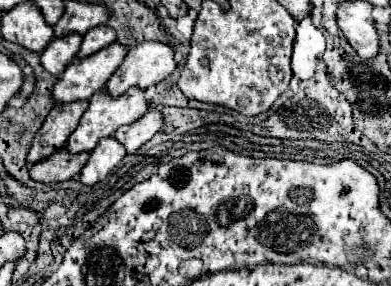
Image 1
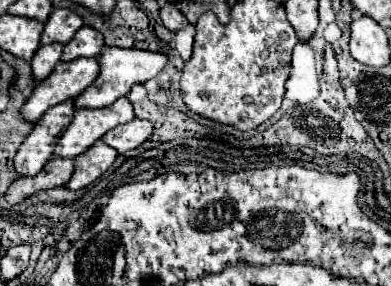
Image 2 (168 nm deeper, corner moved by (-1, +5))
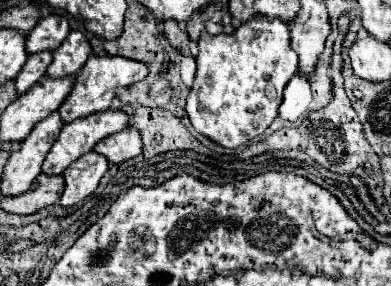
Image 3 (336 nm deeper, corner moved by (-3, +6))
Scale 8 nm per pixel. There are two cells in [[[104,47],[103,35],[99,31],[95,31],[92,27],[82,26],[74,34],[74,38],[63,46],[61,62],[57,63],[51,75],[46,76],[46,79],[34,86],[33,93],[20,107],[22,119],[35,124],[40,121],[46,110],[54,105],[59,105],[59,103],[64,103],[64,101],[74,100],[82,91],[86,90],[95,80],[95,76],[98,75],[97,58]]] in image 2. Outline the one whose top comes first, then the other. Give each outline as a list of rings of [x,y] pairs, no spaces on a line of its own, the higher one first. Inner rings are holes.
[[[82,26],[74,38],[63,46],[61,62],[75,61],[80,58],[98,58],[105,43],[103,35],[92,27]]]
[[[97,58],[57,63],[51,75],[34,86],[33,93],[20,107],[20,116],[28,123],[37,123],[46,110],[78,97],[92,84],[98,72]]]

